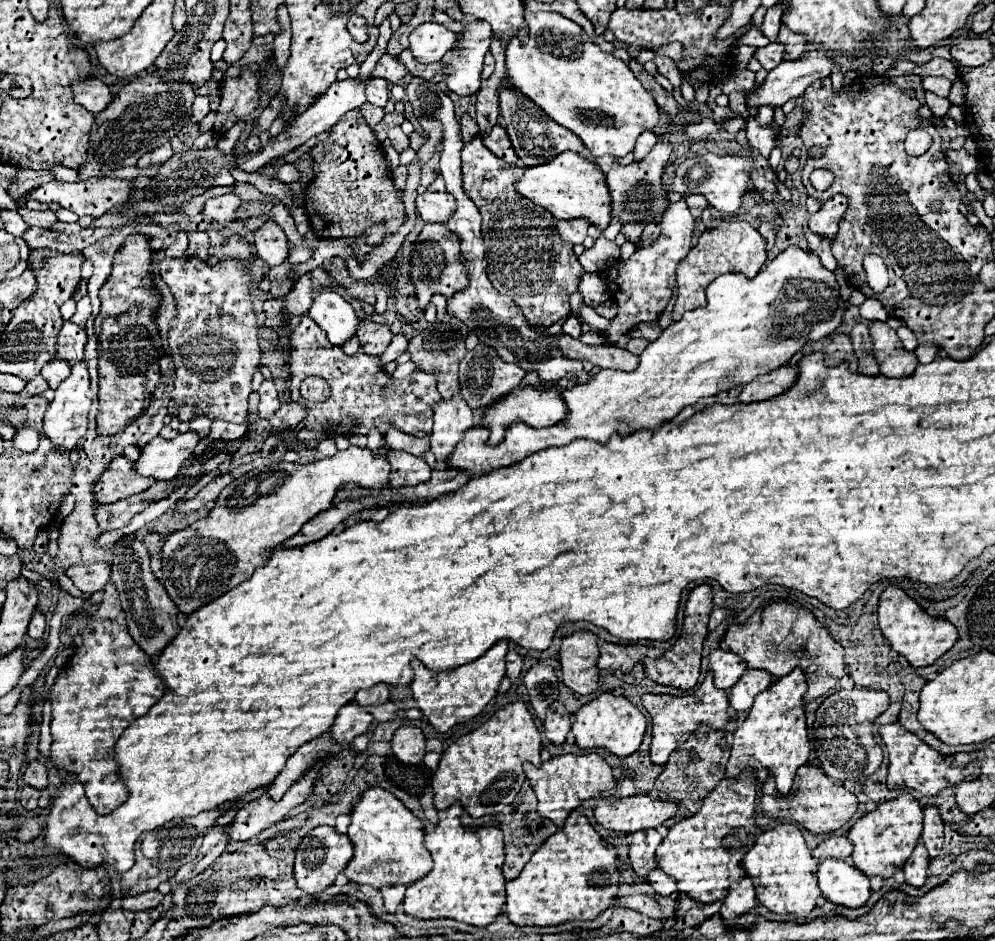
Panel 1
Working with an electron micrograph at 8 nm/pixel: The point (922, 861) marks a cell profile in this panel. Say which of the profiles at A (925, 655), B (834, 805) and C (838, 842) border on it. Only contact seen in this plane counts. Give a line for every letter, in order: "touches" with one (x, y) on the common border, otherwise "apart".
A: apart
B: apart
C: apart

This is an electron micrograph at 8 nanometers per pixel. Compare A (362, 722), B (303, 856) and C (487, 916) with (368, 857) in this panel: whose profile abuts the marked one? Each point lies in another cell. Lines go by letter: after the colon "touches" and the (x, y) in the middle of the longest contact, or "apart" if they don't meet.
A: apart
B: touches (353, 850)
C: touches (431, 858)

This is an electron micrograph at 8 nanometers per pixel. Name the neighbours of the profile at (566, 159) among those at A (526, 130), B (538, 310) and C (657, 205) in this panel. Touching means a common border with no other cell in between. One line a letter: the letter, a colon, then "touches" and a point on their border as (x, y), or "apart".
A: touches (555, 157)
B: touches (530, 200)
C: touches (610, 195)

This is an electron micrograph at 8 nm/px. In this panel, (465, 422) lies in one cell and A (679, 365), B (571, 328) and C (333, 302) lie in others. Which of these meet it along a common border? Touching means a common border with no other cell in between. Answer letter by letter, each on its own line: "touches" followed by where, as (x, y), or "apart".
A: touches (459, 441)
B: apart
C: apart

